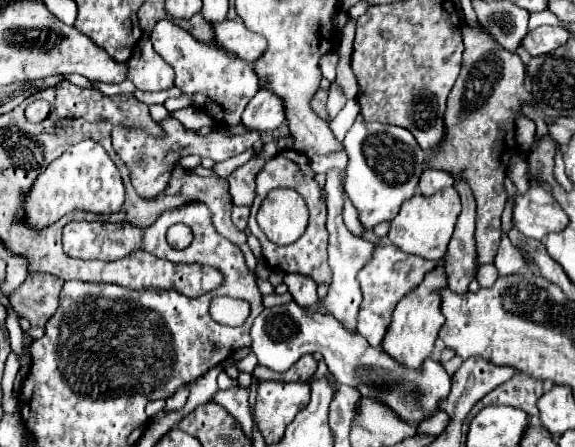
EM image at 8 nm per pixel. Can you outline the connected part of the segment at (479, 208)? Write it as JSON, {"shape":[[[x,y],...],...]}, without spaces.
{"shape":[[[462,25],[464,61],[462,71],[450,91],[446,109],[446,129],[450,137],[442,141],[432,155],[430,167],[448,171],[468,181],[476,197],[476,247],[478,261],[492,263],[500,245],[500,215],[508,199],[504,179],[512,155],[518,153],[516,143],[516,119],[522,117],[522,105],[534,105],[534,99],[526,87],[524,63],[516,53],[510,53],[498,45],[498,41],[480,25]]]}

